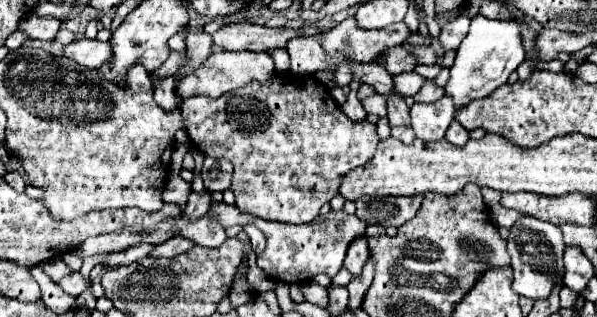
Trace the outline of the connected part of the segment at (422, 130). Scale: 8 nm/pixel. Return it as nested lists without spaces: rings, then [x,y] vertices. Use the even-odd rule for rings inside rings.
[[[442,97],[434,103],[416,103],[410,109],[412,113],[412,127],[418,139],[432,142],[444,139],[450,121],[454,119],[454,101],[450,97]]]

